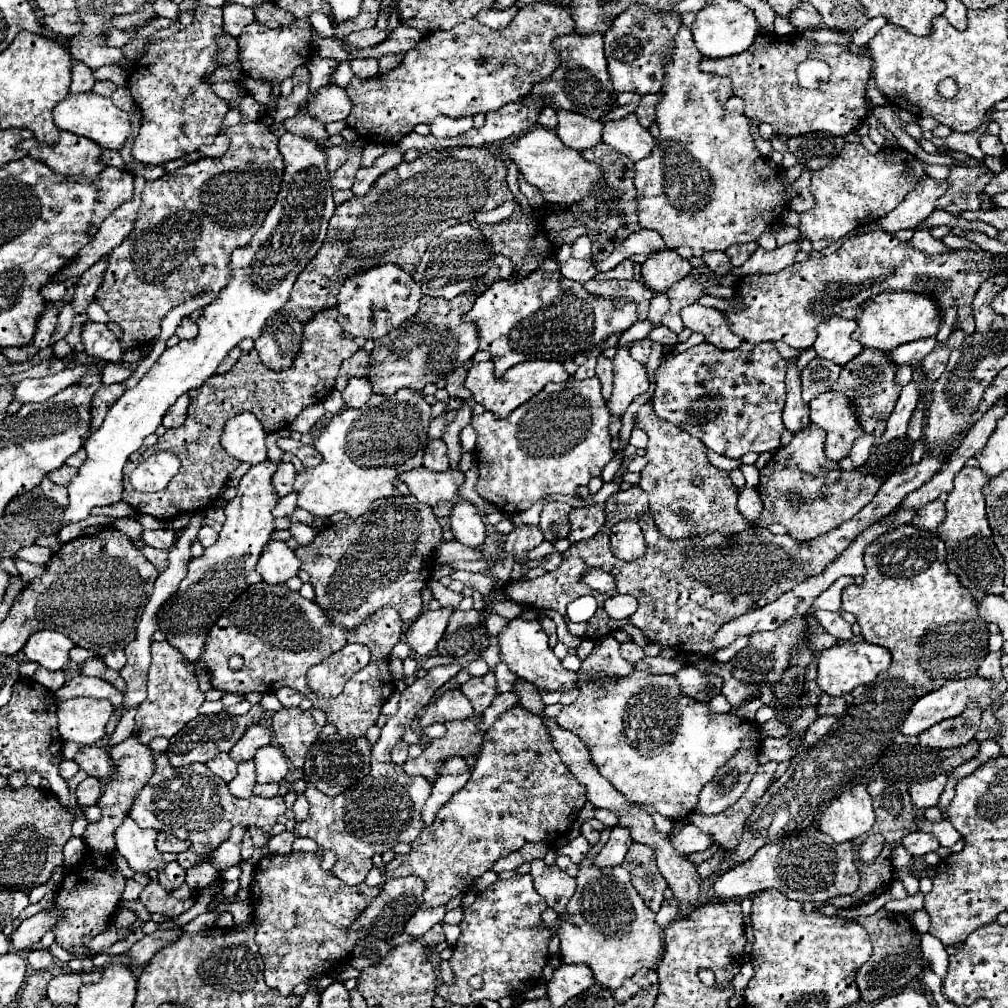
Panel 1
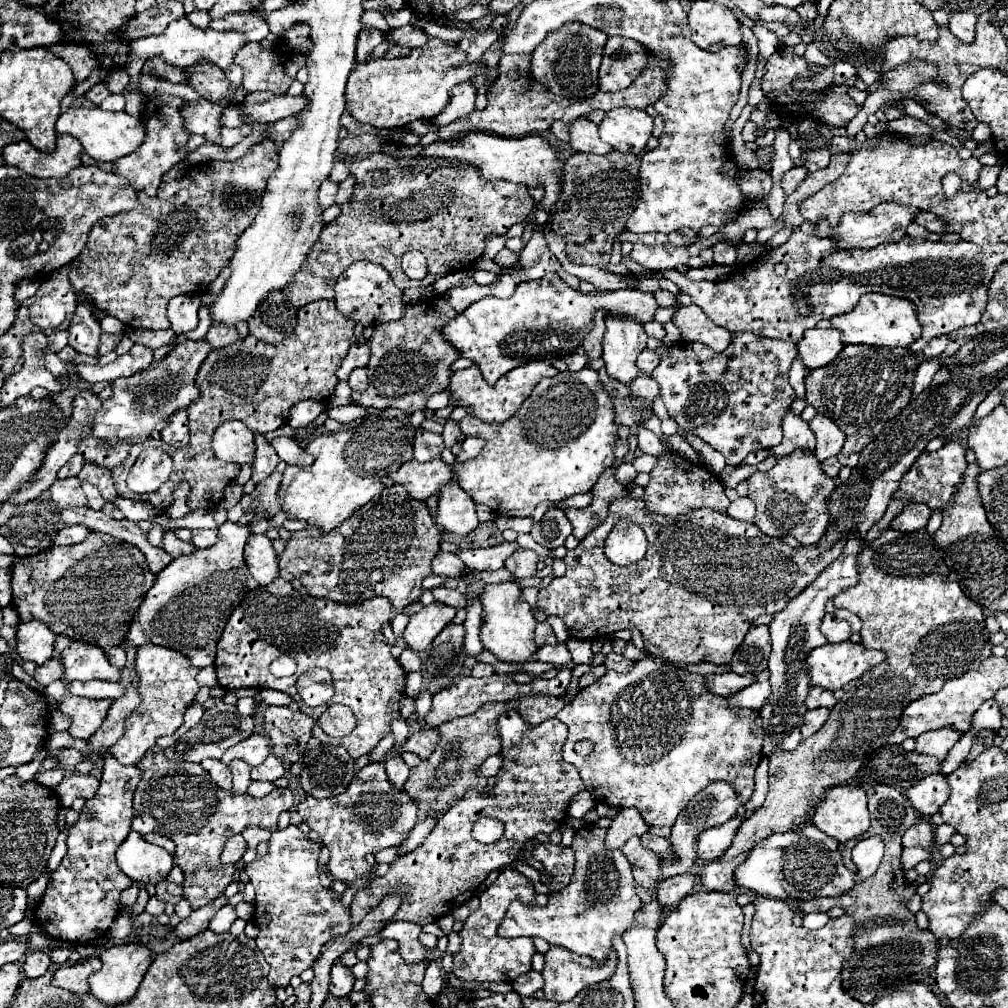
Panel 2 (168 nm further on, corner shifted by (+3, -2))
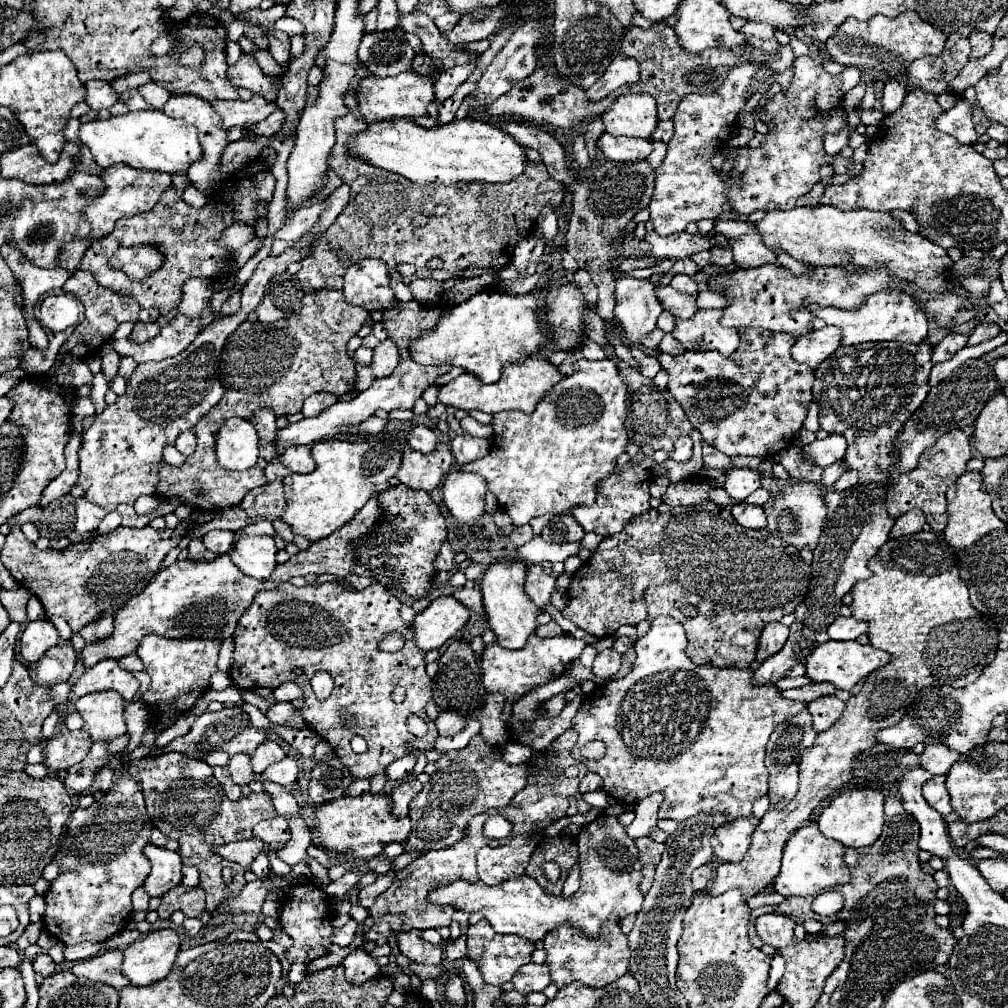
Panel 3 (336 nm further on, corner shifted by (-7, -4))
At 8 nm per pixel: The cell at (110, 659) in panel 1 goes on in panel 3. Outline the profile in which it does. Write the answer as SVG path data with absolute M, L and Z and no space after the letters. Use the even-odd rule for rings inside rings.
M133 652L133 654L127 654L127 656L123 656L123 658L119 658L119 666L127 668L127 670L131 670L131 672L137 672L137 670L145 670L143 662L139 660L139 656L137 656L135 652Z

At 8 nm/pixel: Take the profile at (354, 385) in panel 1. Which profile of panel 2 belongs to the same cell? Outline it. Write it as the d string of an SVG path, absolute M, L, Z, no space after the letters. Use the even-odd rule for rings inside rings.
M355 368L349 376L349 386L357 392L365 392L365 388L367 388L367 368Z

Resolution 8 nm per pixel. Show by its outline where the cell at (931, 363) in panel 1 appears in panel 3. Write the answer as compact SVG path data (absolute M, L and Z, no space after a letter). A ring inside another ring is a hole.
M983 320L983 322L975 328L975 332L969 336L967 346L975 346L975 344L981 344L981 342L985 342L985 340L991 340L991 338L995 338L999 332L1001 332L999 324Z

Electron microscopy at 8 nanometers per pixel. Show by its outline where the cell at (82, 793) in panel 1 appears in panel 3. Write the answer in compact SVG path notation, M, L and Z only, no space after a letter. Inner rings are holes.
M105 765L103 768L101 768L101 770L99 770L99 773L97 774L97 782L95 782L95 788L97 788L97 790L101 790L101 792L109 790L109 786L111 788L114 783L115 776L115 769L109 765Z

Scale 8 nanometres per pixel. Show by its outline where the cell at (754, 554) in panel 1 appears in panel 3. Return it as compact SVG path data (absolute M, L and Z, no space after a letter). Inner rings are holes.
M715 502L679 508L661 504L659 510L649 510L631 520L621 534L607 536L585 566L587 568L577 572L577 576L571 576L567 606L561 612L567 620L593 636L607 638L613 636L619 626L635 626L641 620L667 614L683 624L691 662L715 668L749 668L755 660L763 626L781 620L785 614L793 614L797 604L803 602L803 594L807 594L811 580L811 568L803 562L799 550L783 544L769 534L767 528L747 530L739 526L731 512ZM683 604L695 606L699 612L697 618L685 618L681 614Z

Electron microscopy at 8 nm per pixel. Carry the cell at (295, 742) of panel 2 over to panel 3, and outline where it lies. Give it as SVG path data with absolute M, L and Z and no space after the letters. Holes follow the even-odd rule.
M277 702L277 704L271 704L265 714L267 714L267 718L269 718L273 724L285 726L295 712L299 712L299 710L295 710L289 702Z

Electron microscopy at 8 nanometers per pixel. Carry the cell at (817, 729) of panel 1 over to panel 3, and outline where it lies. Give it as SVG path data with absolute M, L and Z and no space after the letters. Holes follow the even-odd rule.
M821 696L807 704L809 714L813 716L813 728L815 732L823 732L835 724L835 720L841 716L845 708L845 702L841 702L837 696Z

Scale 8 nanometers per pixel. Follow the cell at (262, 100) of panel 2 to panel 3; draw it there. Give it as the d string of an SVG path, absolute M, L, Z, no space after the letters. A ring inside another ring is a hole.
M253 96L249 102L245 100L211 100L209 102L215 112L221 118L223 128L233 128L233 126L245 126L245 124L257 124L265 120L277 106L273 102L263 100L261 96Z

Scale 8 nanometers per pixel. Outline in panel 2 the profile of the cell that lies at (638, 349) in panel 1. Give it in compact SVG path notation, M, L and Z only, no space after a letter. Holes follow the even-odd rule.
M645 348L645 350L639 354L639 358L637 358L637 366L639 366L639 370L645 372L645 374L651 374L651 372L657 368L657 364L659 364L659 354L653 352L653 350L649 350L649 348Z

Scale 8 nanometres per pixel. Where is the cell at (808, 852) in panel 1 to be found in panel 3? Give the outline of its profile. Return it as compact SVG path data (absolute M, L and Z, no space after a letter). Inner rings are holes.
M809 824L799 828L787 842L783 850L783 864L781 872L773 882L773 890L783 896L819 896L821 892L843 886L849 882L849 870L843 862L843 844L825 838L817 824Z

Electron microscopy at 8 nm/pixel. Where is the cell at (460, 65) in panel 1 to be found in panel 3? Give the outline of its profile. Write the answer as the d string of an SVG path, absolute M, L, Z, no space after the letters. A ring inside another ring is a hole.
M407 70L399 76L387 76L387 78L375 78L367 76L363 78L357 88L355 88L355 98L361 116L367 122L375 120L387 120L387 118L417 118L417 116L427 116L427 104L435 102L433 92L435 92L435 80L425 80L423 76L415 74L413 70Z

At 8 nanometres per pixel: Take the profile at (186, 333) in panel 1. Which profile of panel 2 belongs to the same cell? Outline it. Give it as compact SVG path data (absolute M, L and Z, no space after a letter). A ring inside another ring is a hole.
M185 294L185 296L175 296L169 306L167 306L167 318L171 322L171 330L175 334L187 334L197 328L197 310L201 302L199 296Z

